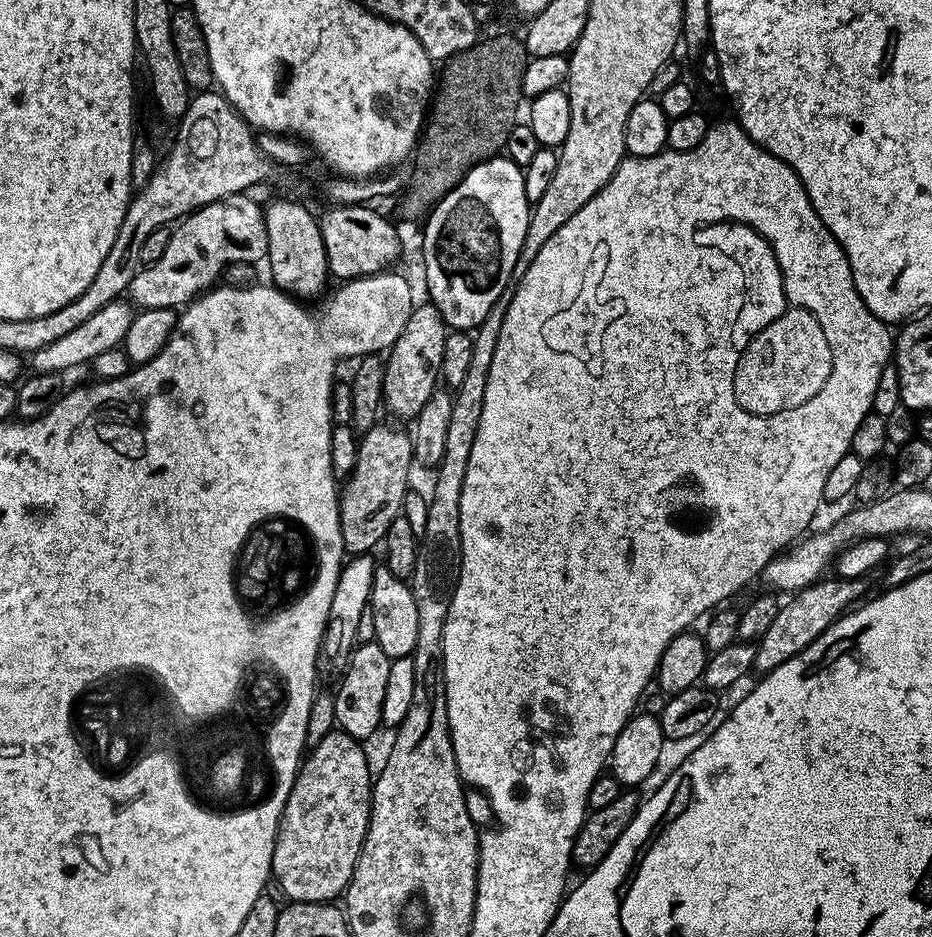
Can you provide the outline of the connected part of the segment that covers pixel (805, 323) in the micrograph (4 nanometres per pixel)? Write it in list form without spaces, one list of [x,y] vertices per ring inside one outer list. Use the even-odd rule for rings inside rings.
[[[789,307],[781,312],[770,326],[764,327],[744,348],[738,366],[735,367],[734,398],[742,410],[750,414],[769,416],[781,413],[782,410],[804,405],[814,394],[818,394],[830,376],[831,370],[833,370],[833,352],[830,350],[829,342],[826,341],[821,323],[812,312],[804,308]]]

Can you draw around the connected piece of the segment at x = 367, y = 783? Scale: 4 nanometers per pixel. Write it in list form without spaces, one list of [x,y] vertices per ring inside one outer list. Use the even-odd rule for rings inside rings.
[[[334,730],[326,734],[318,746],[311,748],[301,763],[280,815],[272,855],[272,876],[289,901],[301,904],[332,902],[348,887],[358,862],[360,847],[366,838],[368,815],[372,813],[374,776],[368,773],[368,760],[360,748],[363,748],[361,741],[345,732]]]

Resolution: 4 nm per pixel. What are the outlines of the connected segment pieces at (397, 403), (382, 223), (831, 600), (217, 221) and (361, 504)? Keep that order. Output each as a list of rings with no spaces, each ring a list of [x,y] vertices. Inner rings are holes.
[[[430,302],[417,303],[410,314],[410,322],[406,322],[406,330],[398,334],[396,343],[392,345],[386,356],[384,366],[384,408],[396,416],[415,417],[416,413],[426,405],[433,391],[438,388],[441,379],[443,346],[449,329],[442,314]]]
[[[332,206],[319,221],[328,271],[335,279],[337,276],[337,281],[359,280],[361,276],[389,271],[400,256],[400,236],[395,226],[386,217],[379,216],[372,206]]]
[[[828,579],[817,580],[815,584],[806,586],[801,592],[795,593],[781,603],[778,618],[774,618],[770,630],[766,630],[766,634],[762,634],[762,638],[755,645],[756,663],[754,668],[757,673],[772,672],[778,666],[782,666],[782,662],[794,658],[794,654],[806,650],[806,646],[814,643],[832,623],[839,620],[861,599],[859,596],[864,592],[865,583],[863,579]]]
[[[241,194],[214,201],[194,212],[189,213],[170,231],[170,242],[166,242],[166,251],[158,262],[141,267],[134,274],[128,286],[127,299],[137,309],[162,310],[163,308],[183,309],[192,303],[197,296],[203,296],[223,277],[225,268],[232,263],[250,263],[255,265],[268,255],[268,239],[266,238],[266,222],[264,208],[256,205],[251,195]]]
[[[377,422],[368,432],[359,437],[358,462],[354,462],[354,470],[350,478],[343,481],[340,498],[340,525],[342,526],[342,542],[348,554],[368,554],[372,547],[379,545],[384,539],[386,530],[396,516],[401,515],[404,507],[404,496],[408,493],[407,475],[413,462],[412,438],[406,431],[395,428],[392,424]]]

